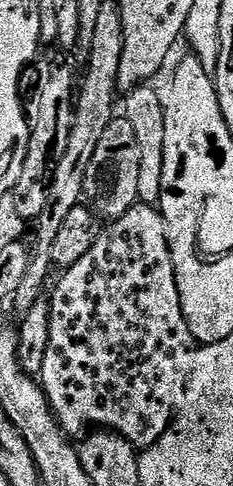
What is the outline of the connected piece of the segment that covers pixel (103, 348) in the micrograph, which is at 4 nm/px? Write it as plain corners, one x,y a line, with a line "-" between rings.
139,202
129,208
119,220
113,221
112,227
114,229
111,232
110,229
103,231
96,246
92,246
92,250
88,250
88,254
84,254
84,258
80,258
80,262
76,262
76,266
67,268
61,273
62,281
59,282
58,289
54,292
54,300
52,299
50,304
50,341
48,350
44,354
40,383
56,414
58,423
66,429
67,433
75,434
74,432
82,431
85,433
91,426
97,426
102,430
117,432
125,436
131,444
145,450
151,448
170,429
180,405
188,395
190,372
194,369
196,341
184,318
184,310
180,306
180,294
176,290
174,263
166,237
166,223
161,211
157,207

